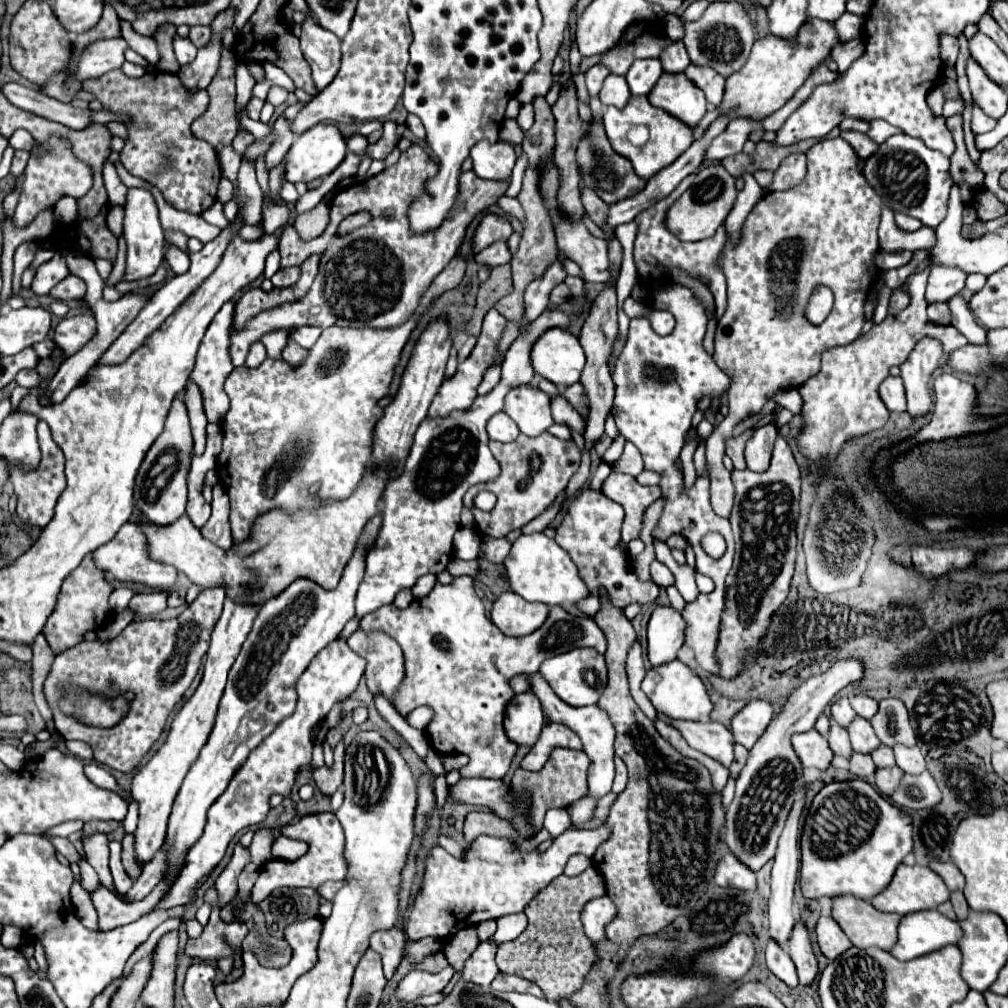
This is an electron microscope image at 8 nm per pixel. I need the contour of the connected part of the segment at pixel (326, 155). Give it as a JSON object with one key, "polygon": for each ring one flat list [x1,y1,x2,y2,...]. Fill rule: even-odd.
{"polygon":[[317,124,301,134,285,156,285,178,287,182,311,182,315,178,329,176,347,156,347,138,333,124]]}

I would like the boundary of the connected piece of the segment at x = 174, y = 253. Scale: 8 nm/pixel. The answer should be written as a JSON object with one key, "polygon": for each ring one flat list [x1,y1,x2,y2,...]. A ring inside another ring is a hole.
{"polygon":[[167,244,167,252,165,252,165,260,169,262,169,266,173,268,175,274,183,274,189,270,189,256,185,252,181,252,175,244]]}

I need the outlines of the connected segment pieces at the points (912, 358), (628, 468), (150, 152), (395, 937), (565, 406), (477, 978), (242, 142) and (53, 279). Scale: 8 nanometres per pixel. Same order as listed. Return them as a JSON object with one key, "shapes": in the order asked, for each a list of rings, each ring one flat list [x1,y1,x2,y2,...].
{"shapes":[[[921,338,901,364,901,378,907,390,907,412,911,416,925,416,931,408,931,374,939,366,943,352,935,338]],[[625,442,625,452,613,464,613,468,621,470,625,474,631,474,631,476,639,476,643,472,643,468,645,468,643,462,641,462,641,452,631,442]],[[121,70,109,72,97,80,81,82,81,90,95,96,101,106,117,116,127,116,127,140,121,150,123,166,139,178,157,186,163,198,177,210,201,214,215,202,221,168,213,146,191,134,191,122,207,110,205,90,185,90,177,74,147,72,141,78,129,78]],[[391,928,391,930,379,930,373,932,369,938,369,948,375,950,381,960,383,960,383,972,385,978,389,980,393,976,393,972,397,970,401,958,403,958,403,950,405,950,405,934,403,928]],[[565,398,551,400,551,410,553,410,553,420,557,424,569,426,573,432,577,432,577,434,583,436,583,432,585,432,585,420,581,418,581,414]],[[481,942,477,946,477,950,465,960,465,966,461,970,461,976,457,976,457,972,453,974,453,978,449,980,449,984,443,988,443,992,451,992,455,982,465,980,465,982,475,982,481,986,489,986,491,980,497,976,497,964,495,964,495,952,497,946,489,944,489,942]],[[239,126,239,130,237,130,237,136,235,136,235,140,233,140,233,150,237,152,237,154,243,154,243,150,253,142,255,138,253,138,253,134,251,132,245,132,245,130,241,130,241,126]],[[57,252,55,258,51,258,49,262,41,264,35,272,35,278,33,278,33,284,31,284,31,290,37,294,37,296,45,296,49,294,49,290,61,282,65,276,69,274,69,268,67,268,67,262,65,262,65,254,63,252]]]}

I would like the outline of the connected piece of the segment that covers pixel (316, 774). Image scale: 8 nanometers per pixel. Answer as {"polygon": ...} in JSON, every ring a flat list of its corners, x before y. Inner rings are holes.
{"polygon":[[339,744,335,758,333,758,333,766,331,768,321,766,313,770,313,780,317,788,327,796,331,796,343,784,343,754,345,754,345,746]]}

